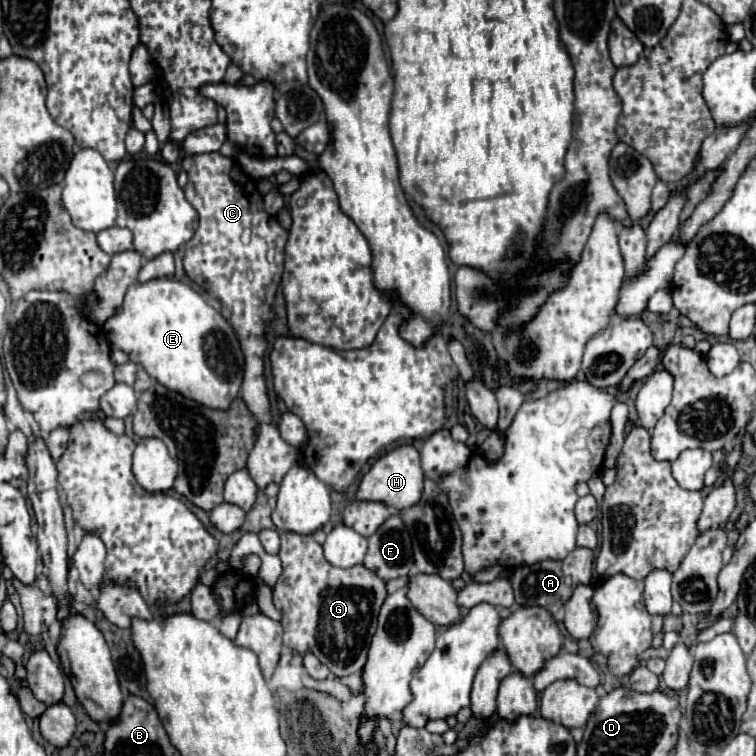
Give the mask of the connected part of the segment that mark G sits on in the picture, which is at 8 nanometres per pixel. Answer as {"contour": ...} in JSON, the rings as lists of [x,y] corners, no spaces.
{"contour":[[[283,532],[279,558],[283,562],[283,574],[273,588],[273,602],[275,602],[275,608],[279,606],[283,614],[283,628],[285,628],[283,644],[299,654],[307,654],[307,652],[315,654],[339,678],[361,670],[367,662],[367,650],[377,630],[379,610],[387,598],[385,582],[375,572],[367,570],[361,564],[353,568],[331,566],[323,556],[321,544],[317,544],[311,534]]]}

